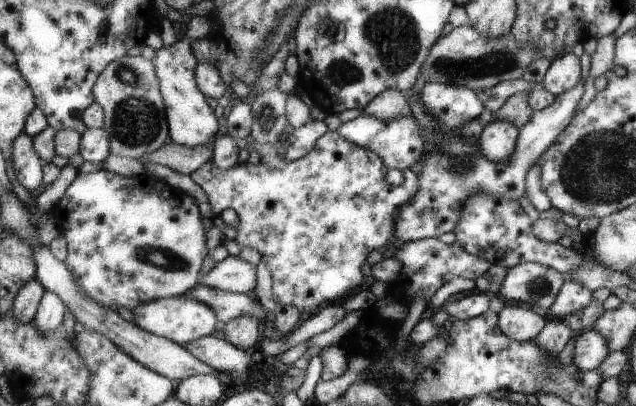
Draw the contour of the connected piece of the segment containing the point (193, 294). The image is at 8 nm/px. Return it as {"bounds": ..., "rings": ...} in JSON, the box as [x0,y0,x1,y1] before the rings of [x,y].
{"bounds":[185,284,266,326],"rings":[[[197,284],[186,291],[185,295],[192,300],[207,304],[213,309],[217,313],[220,326],[240,315],[252,315],[258,320],[263,319],[266,315],[266,310],[260,302],[244,293],[233,293],[205,284]]]}

